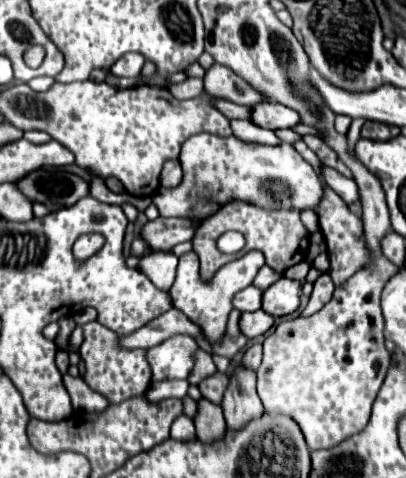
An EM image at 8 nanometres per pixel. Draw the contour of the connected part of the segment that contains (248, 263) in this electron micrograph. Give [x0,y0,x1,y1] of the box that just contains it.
[170,250,264,342]

